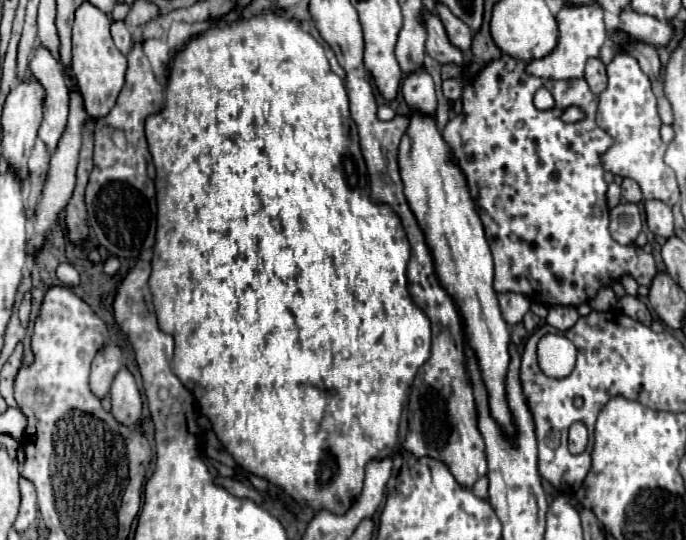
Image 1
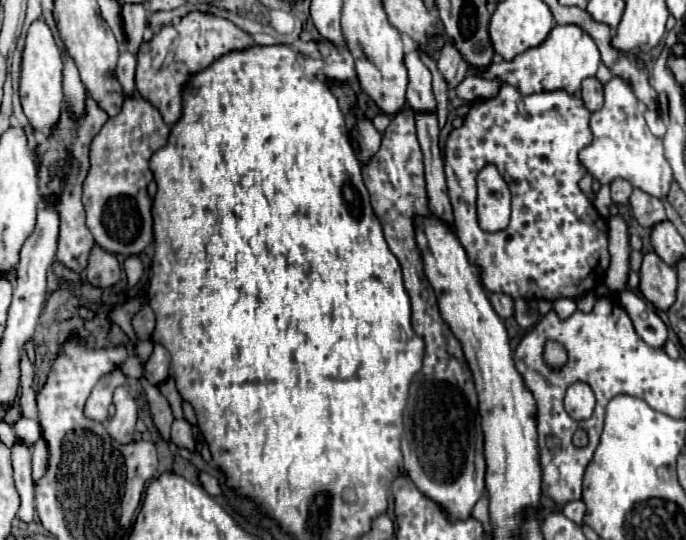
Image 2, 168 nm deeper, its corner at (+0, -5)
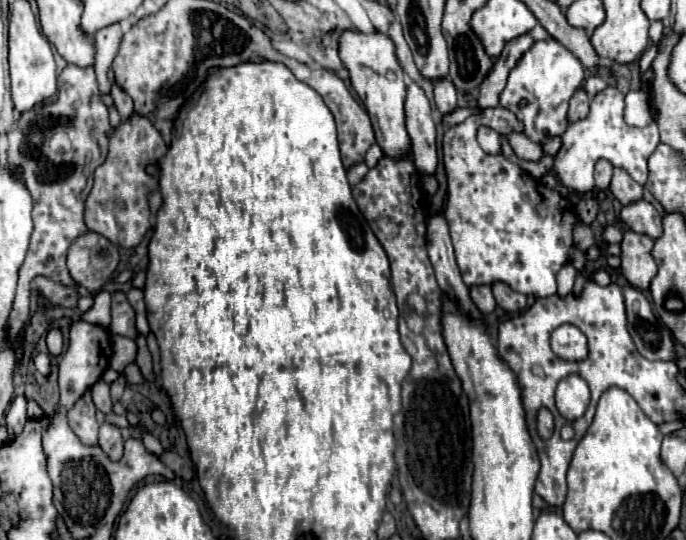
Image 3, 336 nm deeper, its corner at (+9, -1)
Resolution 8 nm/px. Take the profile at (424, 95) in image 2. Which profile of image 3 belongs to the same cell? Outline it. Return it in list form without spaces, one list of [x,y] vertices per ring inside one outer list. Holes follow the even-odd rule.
[[[416,82],[408,86],[404,112],[406,112],[406,128],[414,148],[414,164],[418,164],[420,174],[434,174],[438,164],[436,128],[430,102]]]

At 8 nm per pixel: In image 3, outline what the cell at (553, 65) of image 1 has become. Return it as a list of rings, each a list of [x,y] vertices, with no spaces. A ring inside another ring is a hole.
[[[538,40],[522,54],[514,70],[508,76],[508,84],[500,96],[500,106],[518,112],[524,122],[524,134],[532,142],[542,142],[546,136],[560,136],[568,128],[568,100],[576,88],[584,84],[584,66],[580,60],[564,48],[558,40]],[[520,100],[528,100],[524,108],[518,108]]]

